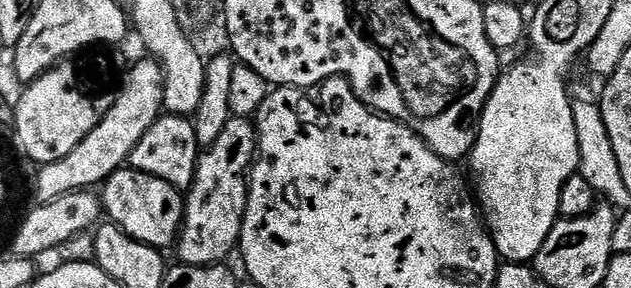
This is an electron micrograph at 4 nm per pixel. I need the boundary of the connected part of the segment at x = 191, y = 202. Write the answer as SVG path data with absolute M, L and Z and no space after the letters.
M230 117L227 127L215 143L211 143L197 160L197 170L193 185L185 197L185 219L177 238L175 253L178 253L183 265L219 265L229 252L238 248L241 240L241 228L245 218L245 204L249 201L247 178L255 164L257 151L257 126L252 120L244 117Z

